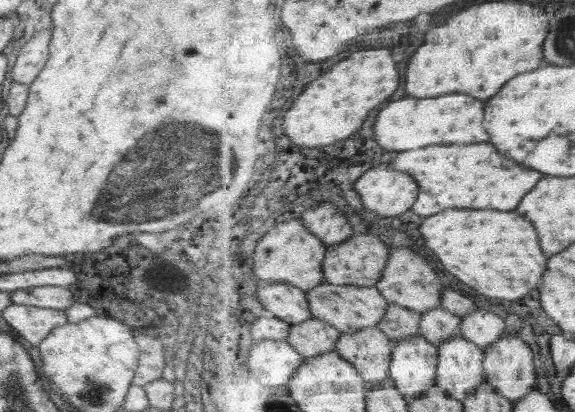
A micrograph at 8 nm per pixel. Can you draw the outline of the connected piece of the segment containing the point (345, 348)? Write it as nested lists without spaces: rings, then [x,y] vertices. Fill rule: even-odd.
[[[379,327],[344,333],[337,342],[337,352],[352,361],[364,375],[370,388],[381,387],[390,376],[393,352],[398,342]]]

